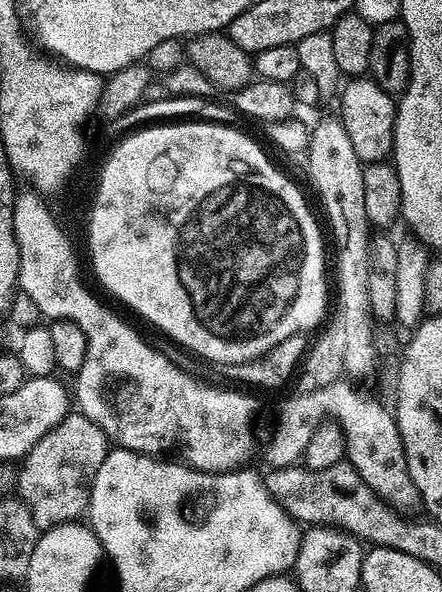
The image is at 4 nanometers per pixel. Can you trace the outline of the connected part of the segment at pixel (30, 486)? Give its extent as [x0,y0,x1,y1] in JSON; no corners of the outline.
[18,411,110,531]

